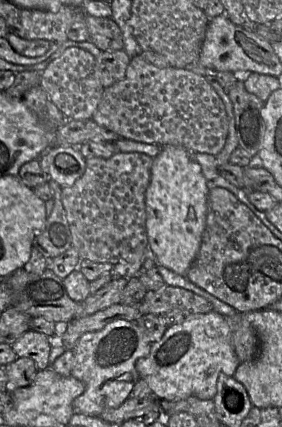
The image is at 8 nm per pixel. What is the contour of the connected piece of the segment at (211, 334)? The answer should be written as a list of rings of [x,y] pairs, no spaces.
[[[212,310],[168,327],[161,339],[151,344],[149,354],[137,360],[136,370],[157,400],[176,401],[191,396],[213,400],[219,375],[234,377],[239,364],[227,319]]]

